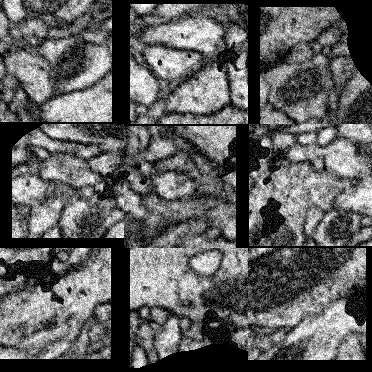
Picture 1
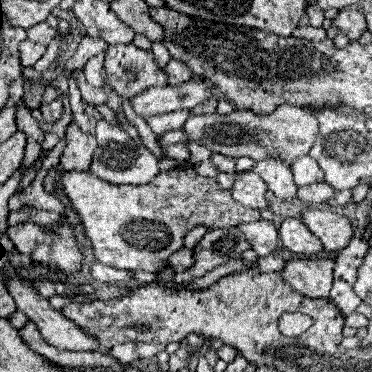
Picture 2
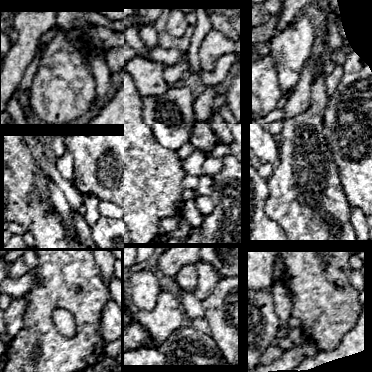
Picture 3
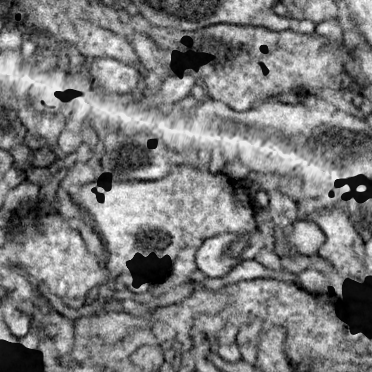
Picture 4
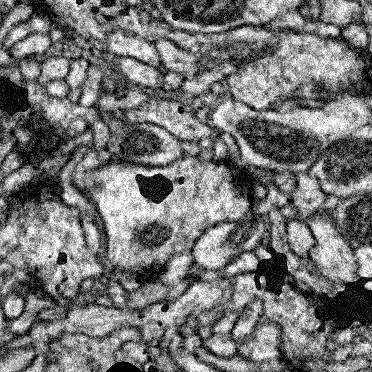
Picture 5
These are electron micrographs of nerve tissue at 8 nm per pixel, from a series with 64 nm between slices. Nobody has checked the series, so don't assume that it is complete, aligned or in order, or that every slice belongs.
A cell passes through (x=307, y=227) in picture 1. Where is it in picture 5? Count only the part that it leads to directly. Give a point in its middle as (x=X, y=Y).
(x=180, y=267)

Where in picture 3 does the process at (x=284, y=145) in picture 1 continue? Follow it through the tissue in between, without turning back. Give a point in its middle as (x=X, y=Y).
(x=212, y=166)

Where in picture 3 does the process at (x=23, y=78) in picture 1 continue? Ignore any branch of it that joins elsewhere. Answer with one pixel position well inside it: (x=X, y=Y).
(x=149, y=77)

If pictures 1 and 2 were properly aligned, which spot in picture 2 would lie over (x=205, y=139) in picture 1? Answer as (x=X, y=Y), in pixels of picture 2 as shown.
(x=80, y=218)

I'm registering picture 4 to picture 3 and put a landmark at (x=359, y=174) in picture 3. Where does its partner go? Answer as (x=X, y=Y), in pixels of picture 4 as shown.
(x=235, y=4)

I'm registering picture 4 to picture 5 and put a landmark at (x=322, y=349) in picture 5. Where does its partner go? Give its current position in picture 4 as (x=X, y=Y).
(x=330, y=349)

